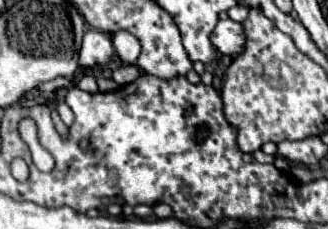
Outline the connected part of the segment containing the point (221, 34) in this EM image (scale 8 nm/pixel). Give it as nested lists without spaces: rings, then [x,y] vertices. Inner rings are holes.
[[[219,20],[219,24],[215,26],[215,30],[209,36],[211,44],[215,46],[217,52],[221,54],[229,54],[235,56],[241,52],[241,46],[245,44],[245,40],[241,38],[241,24],[233,22],[233,20]]]

